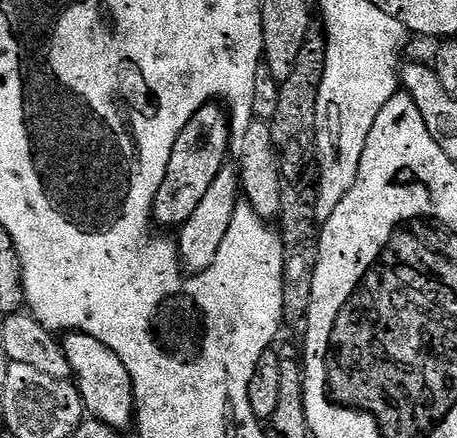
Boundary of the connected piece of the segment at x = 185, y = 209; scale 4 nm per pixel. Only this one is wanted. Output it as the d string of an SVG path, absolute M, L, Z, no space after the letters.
M219 103L203 105L197 111L197 115L193 115L193 119L185 123L181 135L177 135L177 143L173 143L169 167L155 196L152 218L157 225L180 227L193 215L218 172L228 164L227 148L230 145L232 148L233 145L231 133L233 134L233 129L229 124L228 110Z

